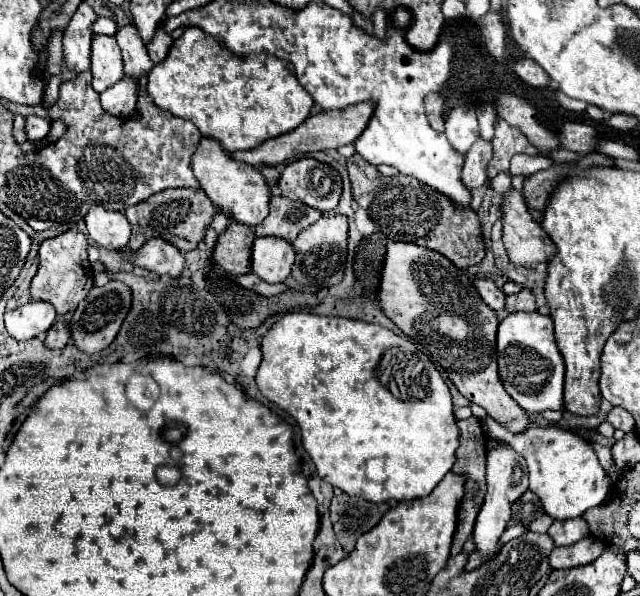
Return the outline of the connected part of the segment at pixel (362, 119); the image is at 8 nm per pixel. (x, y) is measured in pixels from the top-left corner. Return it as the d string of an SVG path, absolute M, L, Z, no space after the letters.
M359 102L355 106L349 106L345 110L323 110L319 114L309 116L299 128L281 134L279 138L271 138L263 144L259 144L253 150L245 150L245 152L235 152L233 158L247 162L251 166L261 166L261 164L273 164L273 166L281 166L287 160L293 160L297 156L309 154L309 152L317 152L317 150L329 150L329 148L339 148L343 144L353 144L361 132L365 130L365 126L369 124L373 116L373 102Z

